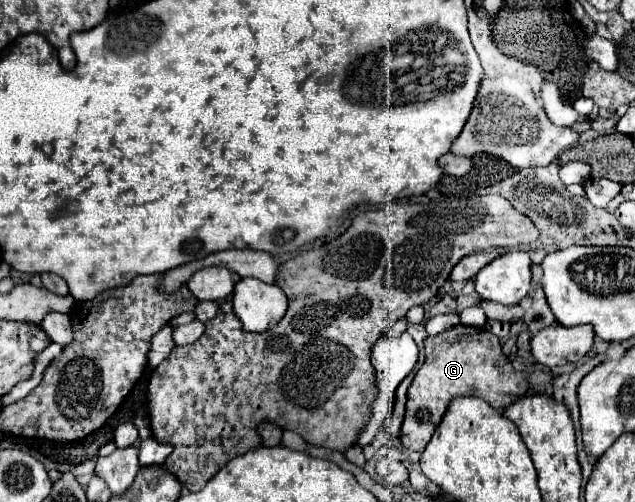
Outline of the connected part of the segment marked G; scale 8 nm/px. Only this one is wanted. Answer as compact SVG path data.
M456 325L440 335L426 337L424 351L426 361L408 387L406 415L400 429L400 441L406 449L424 451L434 429L444 417L450 399L456 395L482 397L494 409L506 409L518 397L528 393L528 381L524 373L512 369L510 361L502 353L498 337L482 327Z

